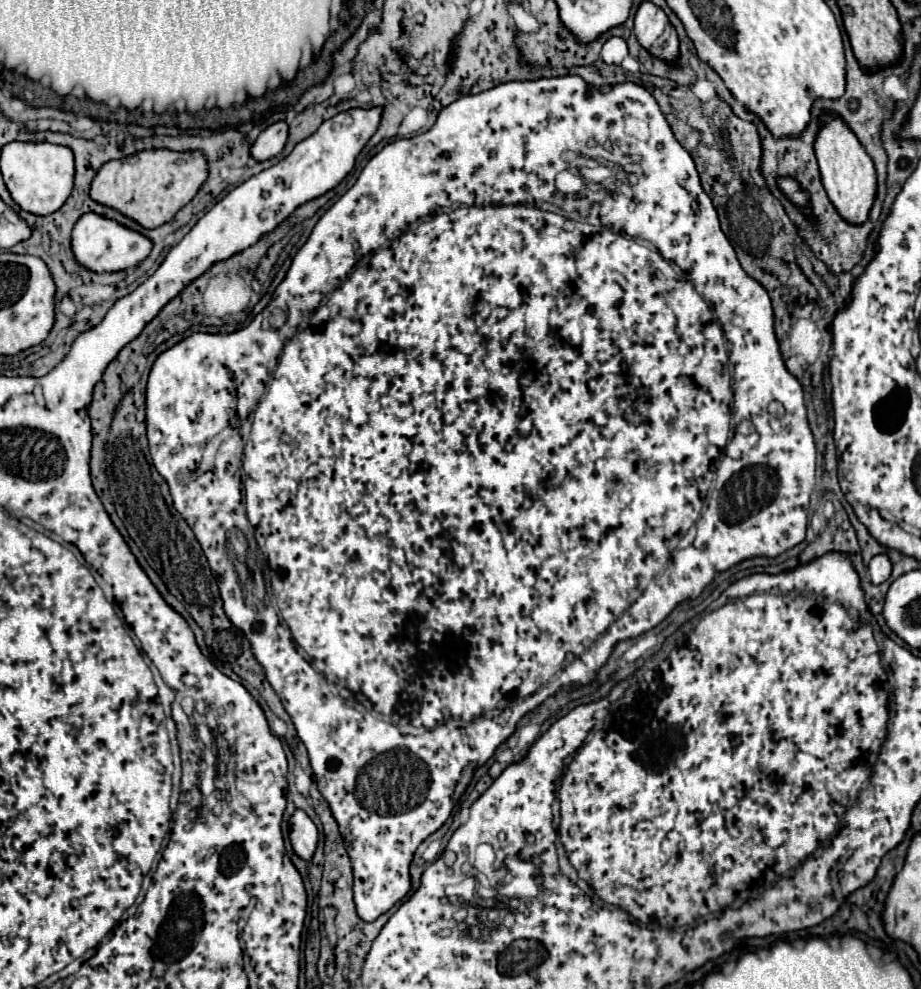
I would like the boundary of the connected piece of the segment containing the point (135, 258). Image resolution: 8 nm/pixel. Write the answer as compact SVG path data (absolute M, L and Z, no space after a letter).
M86 213L78 219L72 231L72 253L74 259L88 271L94 273L116 273L130 267L138 267L150 253L152 243L144 235L130 231L110 219L98 217L96 213Z

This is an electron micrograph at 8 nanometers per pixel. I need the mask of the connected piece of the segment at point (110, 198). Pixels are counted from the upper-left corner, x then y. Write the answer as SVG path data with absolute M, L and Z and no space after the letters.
M150 149L150 151L140 151L136 155L128 155L128 157L104 163L90 183L90 197L92 201L100 205L120 211L124 217L136 221L144 229L156 229L168 223L186 203L190 203L204 181L206 181L206 159L202 157L202 153L194 153L194 151L178 153L170 149Z

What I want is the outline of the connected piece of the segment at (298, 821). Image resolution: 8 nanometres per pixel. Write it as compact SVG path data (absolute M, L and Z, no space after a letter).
M296 809L290 817L290 843L298 857L306 861L312 859L318 843L318 829L302 809Z

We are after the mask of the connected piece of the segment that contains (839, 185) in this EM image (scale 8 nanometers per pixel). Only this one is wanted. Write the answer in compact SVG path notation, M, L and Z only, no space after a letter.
M828 111L828 113L822 113L818 121L820 121L820 129L814 141L814 153L818 159L824 189L830 201L834 203L834 207L842 213L842 217L854 225L860 225L862 221L866 221L876 195L874 163L870 161L860 141L854 137L854 133L850 131L850 127L842 117Z

